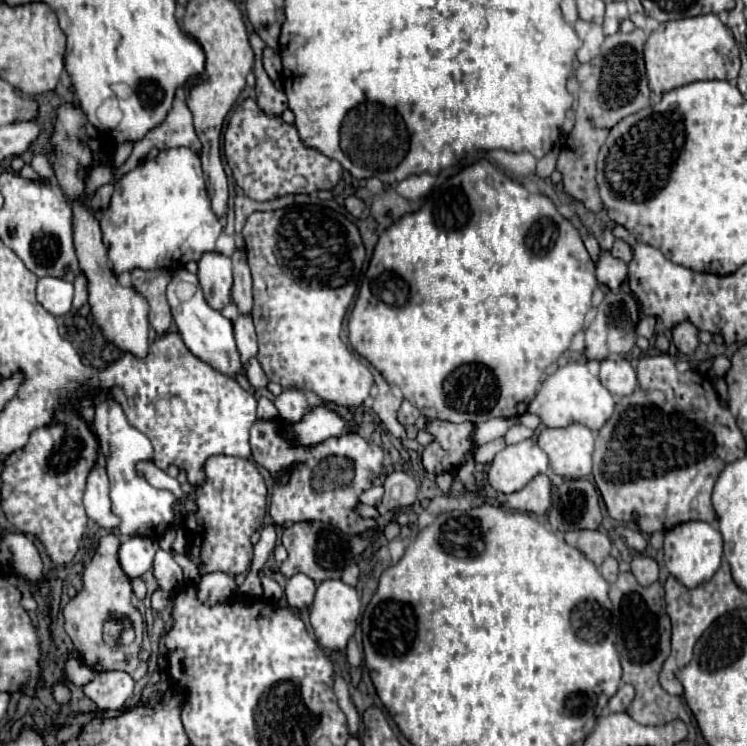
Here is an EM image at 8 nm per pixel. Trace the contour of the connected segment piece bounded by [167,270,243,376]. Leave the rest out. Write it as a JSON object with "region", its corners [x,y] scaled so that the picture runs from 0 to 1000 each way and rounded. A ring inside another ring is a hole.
{"region":[[[240,362],[224,383],[224,402],[226,402],[234,434],[240,437],[240,448],[242,448],[248,464],[266,483],[277,485],[280,491],[296,496],[304,504],[315,504],[317,499],[325,496],[323,480],[320,480],[320,472],[317,472],[317,461],[315,461],[315,453],[312,453],[312,434],[304,426],[299,426],[296,418],[280,413],[280,408],[272,399],[272,391],[266,386],[266,378],[264,378],[261,367],[256,367],[253,362]]]}

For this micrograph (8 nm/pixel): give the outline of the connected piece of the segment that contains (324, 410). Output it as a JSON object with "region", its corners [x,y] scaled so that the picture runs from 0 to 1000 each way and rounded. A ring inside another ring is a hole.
{"region":[[[424,544],[398,568],[384,568],[379,574],[382,584],[395,595],[427,595],[443,584],[456,584],[462,579],[475,579],[481,568],[473,560],[459,560],[438,544]]]}

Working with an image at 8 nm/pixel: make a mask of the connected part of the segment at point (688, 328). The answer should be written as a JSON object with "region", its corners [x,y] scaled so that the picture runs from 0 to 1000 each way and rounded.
{"region":[[[912,432],[912,434],[901,437],[898,448],[901,448],[901,458],[912,475],[925,477],[930,472],[930,466],[936,461],[936,442],[925,432]]]}

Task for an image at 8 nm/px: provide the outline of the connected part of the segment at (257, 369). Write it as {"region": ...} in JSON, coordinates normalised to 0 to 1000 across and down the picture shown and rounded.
{"region":[[[339,480],[328,491],[328,504],[331,504],[331,509],[333,509],[333,515],[339,520],[355,520],[357,512],[360,512],[357,504],[355,504],[355,499],[352,499],[352,493],[349,493],[349,488],[344,483],[339,483]]]}

